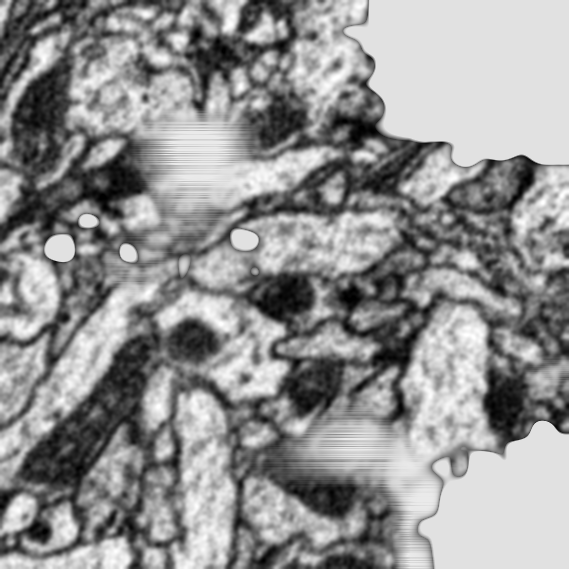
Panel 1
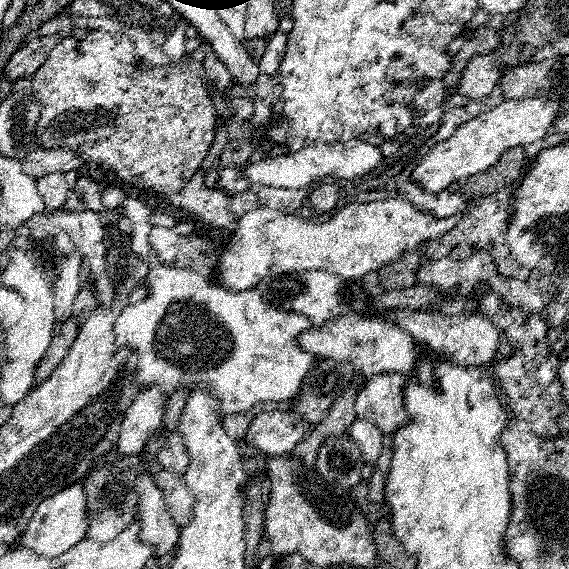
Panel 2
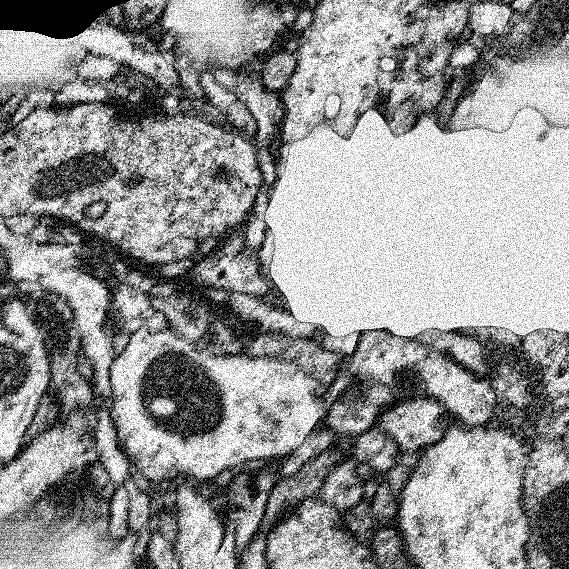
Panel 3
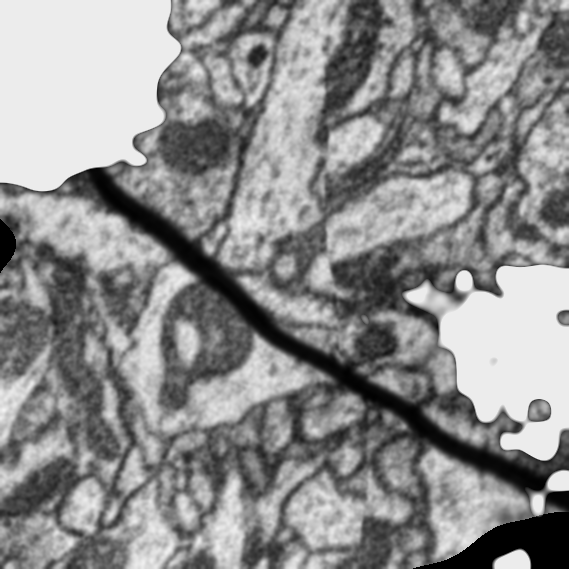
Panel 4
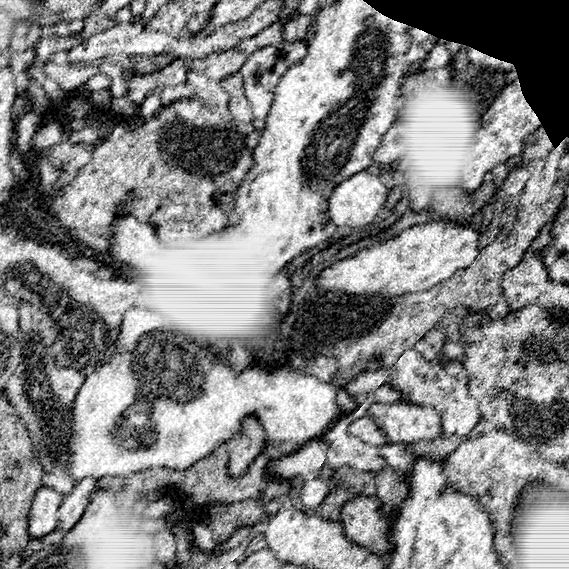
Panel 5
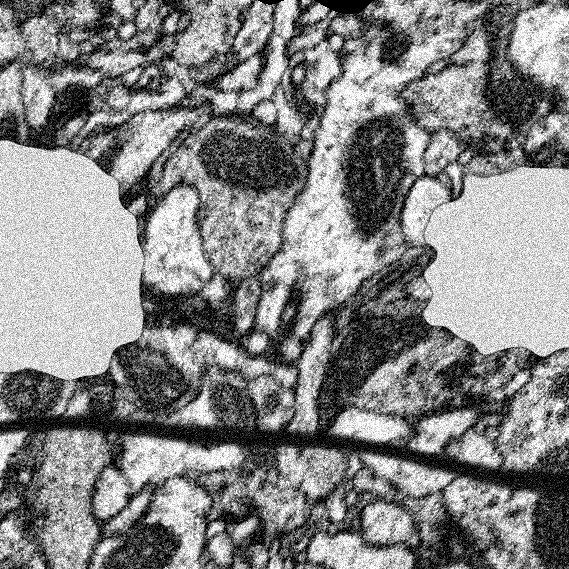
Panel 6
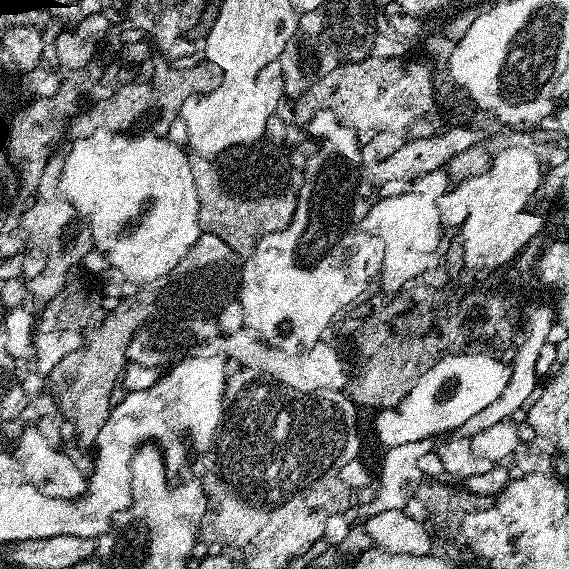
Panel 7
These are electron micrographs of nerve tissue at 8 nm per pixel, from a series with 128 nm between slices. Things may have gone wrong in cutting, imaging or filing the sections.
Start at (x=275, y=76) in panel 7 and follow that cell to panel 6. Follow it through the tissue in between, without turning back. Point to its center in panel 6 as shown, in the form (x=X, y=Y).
(x=288, y=122)

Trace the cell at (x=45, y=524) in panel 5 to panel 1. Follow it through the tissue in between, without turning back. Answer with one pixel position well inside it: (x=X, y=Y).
(x=58, y=527)

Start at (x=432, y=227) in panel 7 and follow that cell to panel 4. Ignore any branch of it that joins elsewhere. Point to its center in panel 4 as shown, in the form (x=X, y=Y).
(x=349, y=145)

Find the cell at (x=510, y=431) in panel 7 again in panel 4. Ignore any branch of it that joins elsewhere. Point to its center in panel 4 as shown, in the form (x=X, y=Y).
(x=384, y=338)

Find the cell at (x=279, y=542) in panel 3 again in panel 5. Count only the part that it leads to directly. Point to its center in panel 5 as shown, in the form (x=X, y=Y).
(x=297, y=539)

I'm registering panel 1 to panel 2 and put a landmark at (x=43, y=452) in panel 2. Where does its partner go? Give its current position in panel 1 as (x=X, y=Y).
(x=48, y=450)

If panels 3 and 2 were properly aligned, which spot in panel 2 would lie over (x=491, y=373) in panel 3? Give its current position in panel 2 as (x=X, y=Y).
(x=461, y=353)

